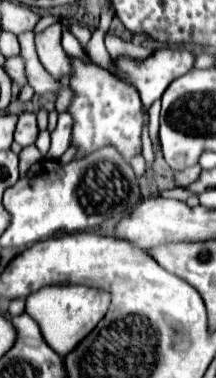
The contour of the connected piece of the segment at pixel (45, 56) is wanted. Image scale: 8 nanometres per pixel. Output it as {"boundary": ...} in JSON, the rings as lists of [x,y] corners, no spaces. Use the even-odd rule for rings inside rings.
{"boundary":[[[60,23],[50,25],[40,35],[35,36],[36,53],[40,63],[56,81],[72,75],[72,59],[64,51],[60,37],[62,37],[62,25]]]}

